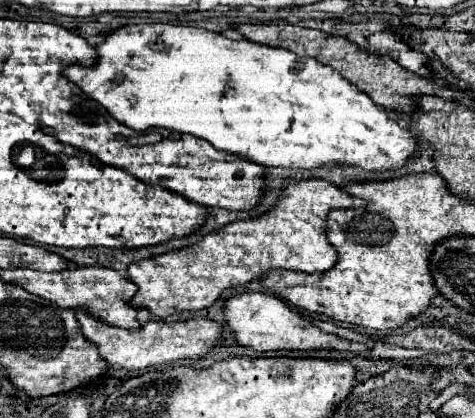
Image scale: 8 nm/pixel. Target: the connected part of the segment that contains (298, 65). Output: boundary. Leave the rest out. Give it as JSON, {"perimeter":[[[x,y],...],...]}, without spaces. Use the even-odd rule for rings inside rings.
{"perimeter":[[[131,25],[131,27],[121,27],[113,33],[107,35],[107,41],[99,47],[95,47],[99,53],[99,59],[95,63],[95,67],[79,67],[79,65],[71,65],[65,69],[65,77],[73,83],[77,83],[91,99],[95,99],[97,103],[101,103],[119,123],[127,125],[133,131],[145,131],[151,127],[163,127],[163,129],[171,129],[171,131],[179,131],[179,133],[189,133],[201,139],[207,139],[215,149],[227,151],[227,153],[235,153],[241,157],[247,157],[263,167],[287,167],[287,169],[315,169],[315,167],[325,167],[325,165],[357,165],[365,171],[391,171],[391,169],[401,169],[409,159],[415,157],[419,145],[417,145],[417,137],[407,129],[401,127],[399,121],[395,117],[391,117],[383,107],[375,105],[371,101],[371,97],[359,89],[353,87],[353,83],[349,83],[345,77],[341,77],[335,69],[317,63],[315,59],[299,59],[297,55],[293,55],[291,51],[285,49],[275,49],[275,47],[267,47],[267,45],[259,45],[247,39],[229,39],[221,33],[211,33],[205,29],[195,29],[195,27],[183,27],[183,25]],[[151,41],[161,41],[169,47],[169,51],[165,53],[157,53],[153,49],[149,49],[147,45]],[[117,75],[123,75],[121,81],[117,81]]]}

